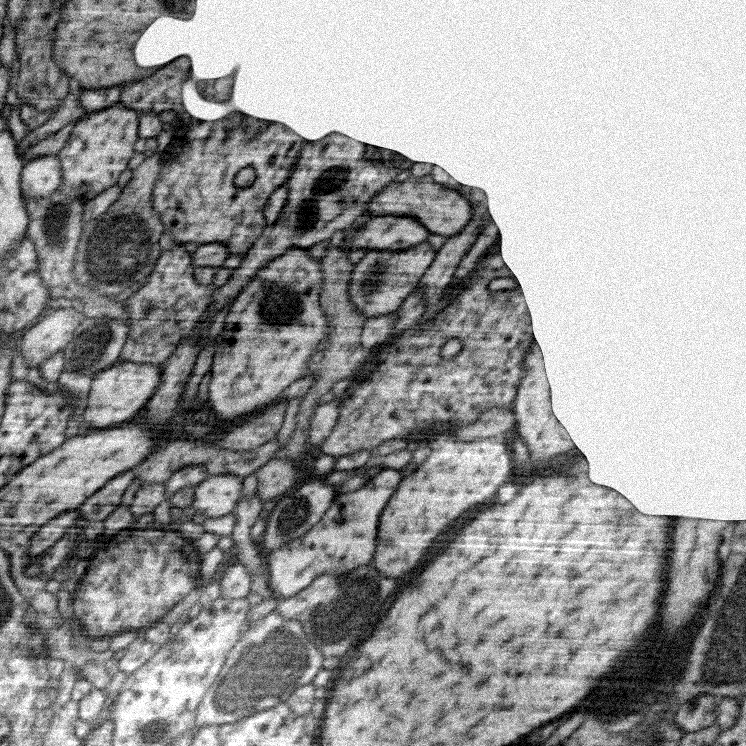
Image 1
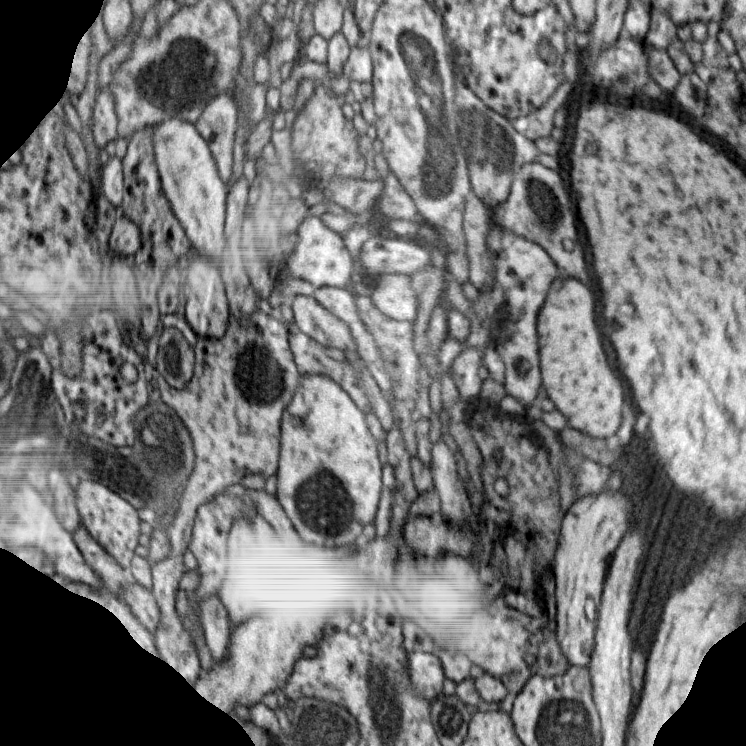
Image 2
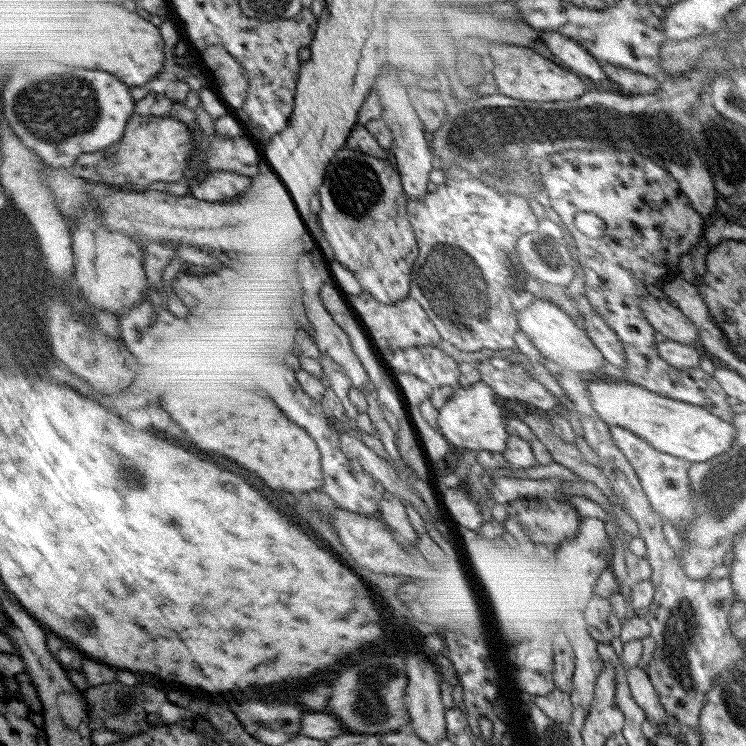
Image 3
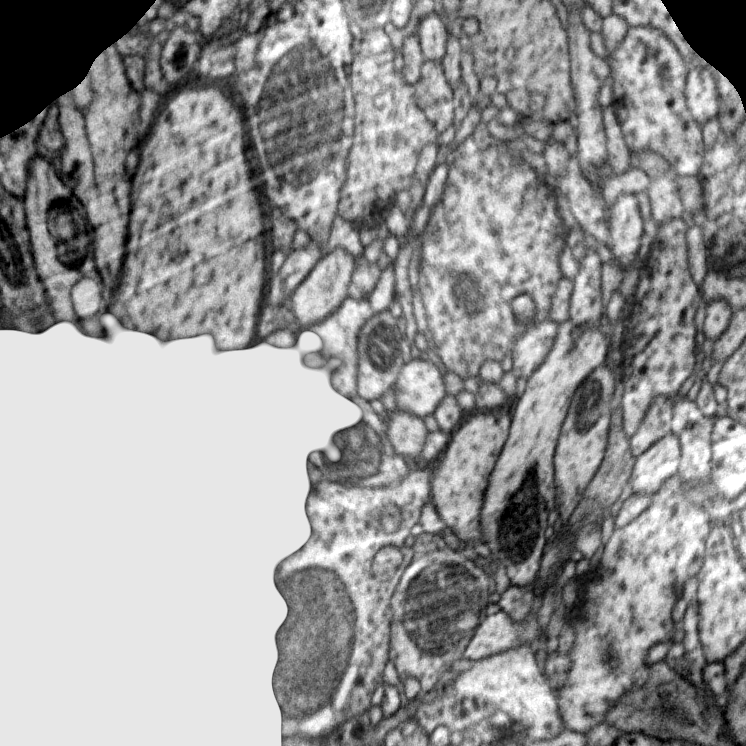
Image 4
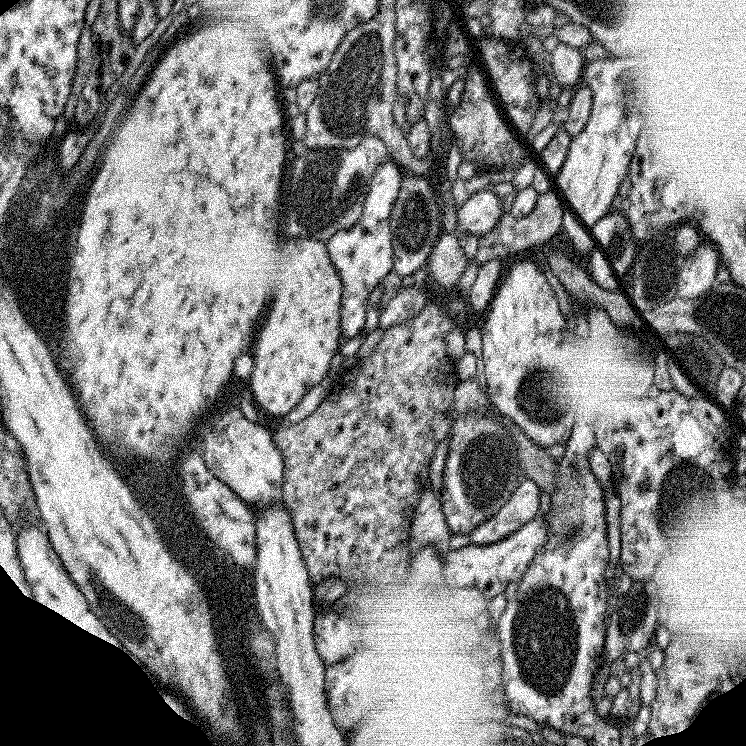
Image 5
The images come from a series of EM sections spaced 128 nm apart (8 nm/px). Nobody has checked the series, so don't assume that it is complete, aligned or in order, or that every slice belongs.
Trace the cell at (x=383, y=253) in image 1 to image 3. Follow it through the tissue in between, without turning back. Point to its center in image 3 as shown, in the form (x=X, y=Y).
(x=218, y=186)

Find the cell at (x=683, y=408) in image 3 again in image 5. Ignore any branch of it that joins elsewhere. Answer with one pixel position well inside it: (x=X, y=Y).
(x=593, y=170)

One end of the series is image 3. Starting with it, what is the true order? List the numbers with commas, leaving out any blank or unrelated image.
3, 2, 1, 5, 4

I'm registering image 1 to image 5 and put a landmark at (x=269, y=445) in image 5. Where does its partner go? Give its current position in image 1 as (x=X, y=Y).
(x=520, y=424)

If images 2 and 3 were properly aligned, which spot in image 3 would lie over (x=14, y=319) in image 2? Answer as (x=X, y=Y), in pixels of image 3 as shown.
(x=742, y=219)

